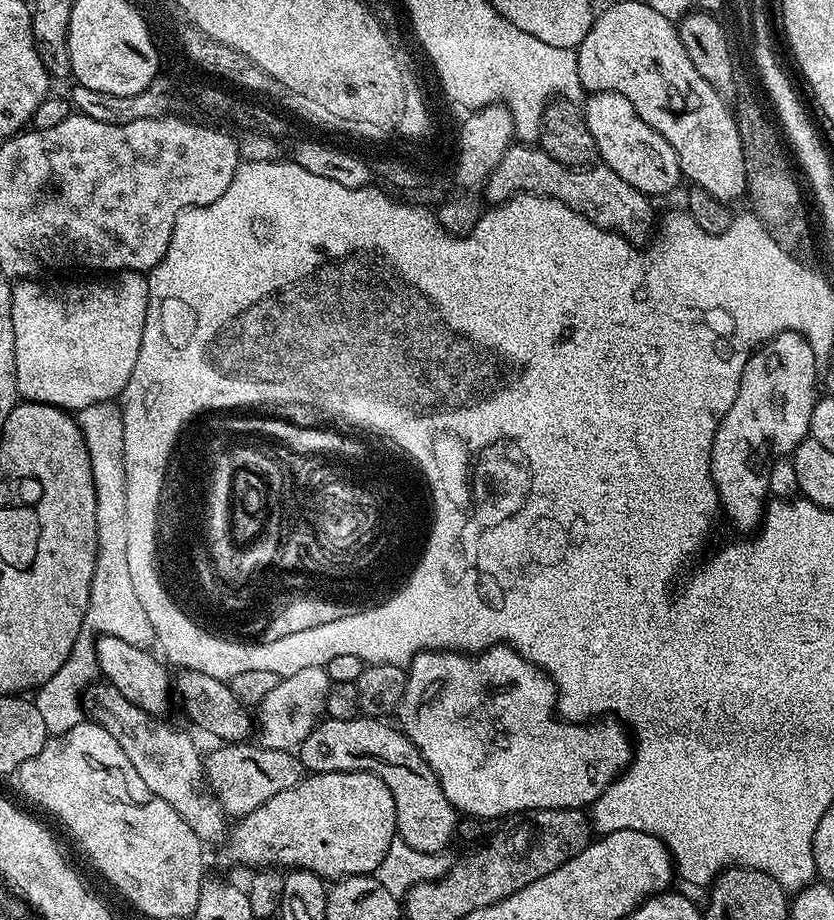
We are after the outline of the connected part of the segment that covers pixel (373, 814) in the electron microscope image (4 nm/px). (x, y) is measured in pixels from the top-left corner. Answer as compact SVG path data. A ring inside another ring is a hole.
M314 772L305 775L290 790L274 794L270 802L235 821L236 829L227 837L228 856L257 869L279 866L284 870L304 869L323 878L366 876L375 873L396 835L396 811L390 790L369 772Z

